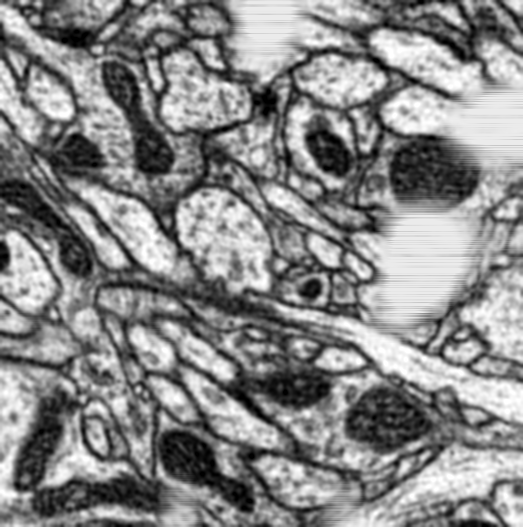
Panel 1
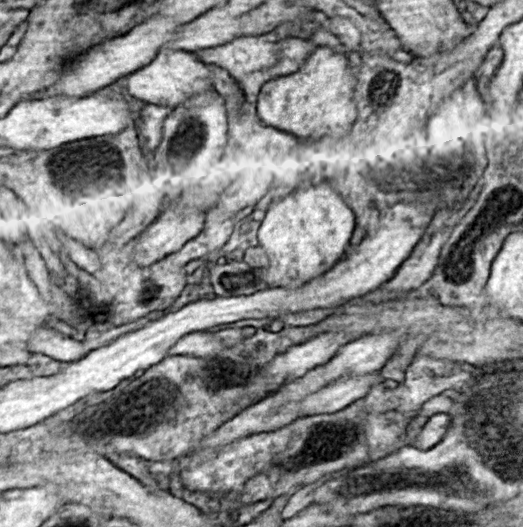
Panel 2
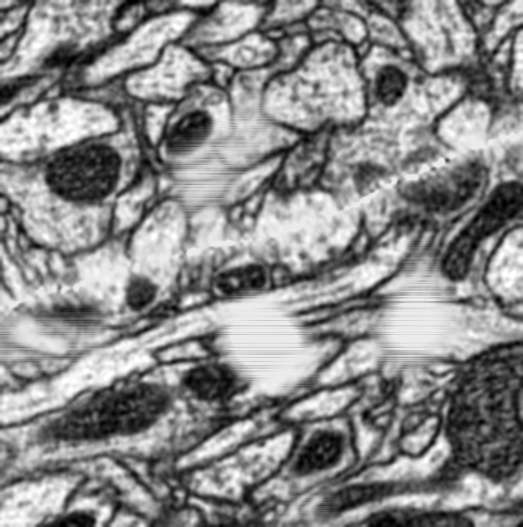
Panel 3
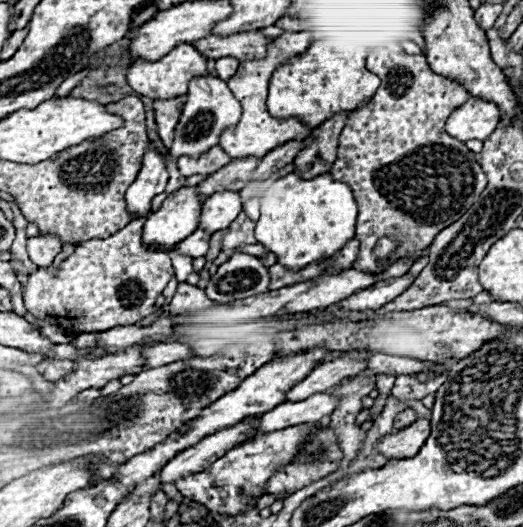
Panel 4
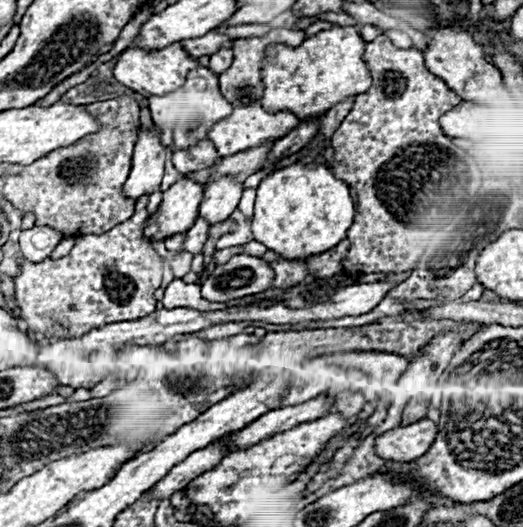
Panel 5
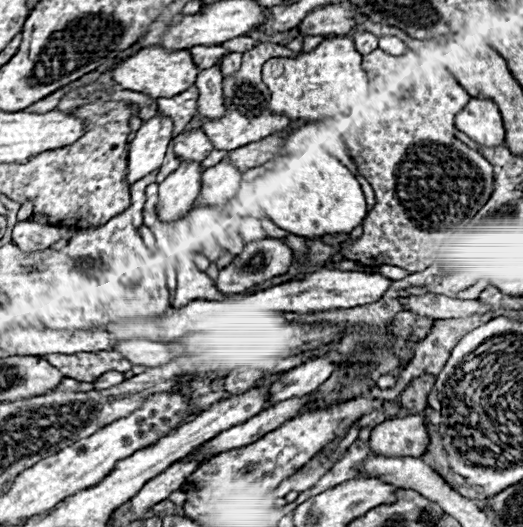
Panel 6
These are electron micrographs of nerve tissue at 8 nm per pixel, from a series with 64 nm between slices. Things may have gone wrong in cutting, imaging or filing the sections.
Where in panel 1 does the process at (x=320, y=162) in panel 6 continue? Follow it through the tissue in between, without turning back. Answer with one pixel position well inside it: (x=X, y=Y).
(x=227, y=237)

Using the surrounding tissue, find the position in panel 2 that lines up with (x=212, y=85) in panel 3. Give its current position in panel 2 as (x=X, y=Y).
(x=207, y=87)

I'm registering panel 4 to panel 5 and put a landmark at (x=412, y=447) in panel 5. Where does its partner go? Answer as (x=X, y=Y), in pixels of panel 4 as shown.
(x=405, y=447)

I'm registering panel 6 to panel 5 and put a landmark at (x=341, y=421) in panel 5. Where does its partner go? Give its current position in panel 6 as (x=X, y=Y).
(x=345, y=410)

